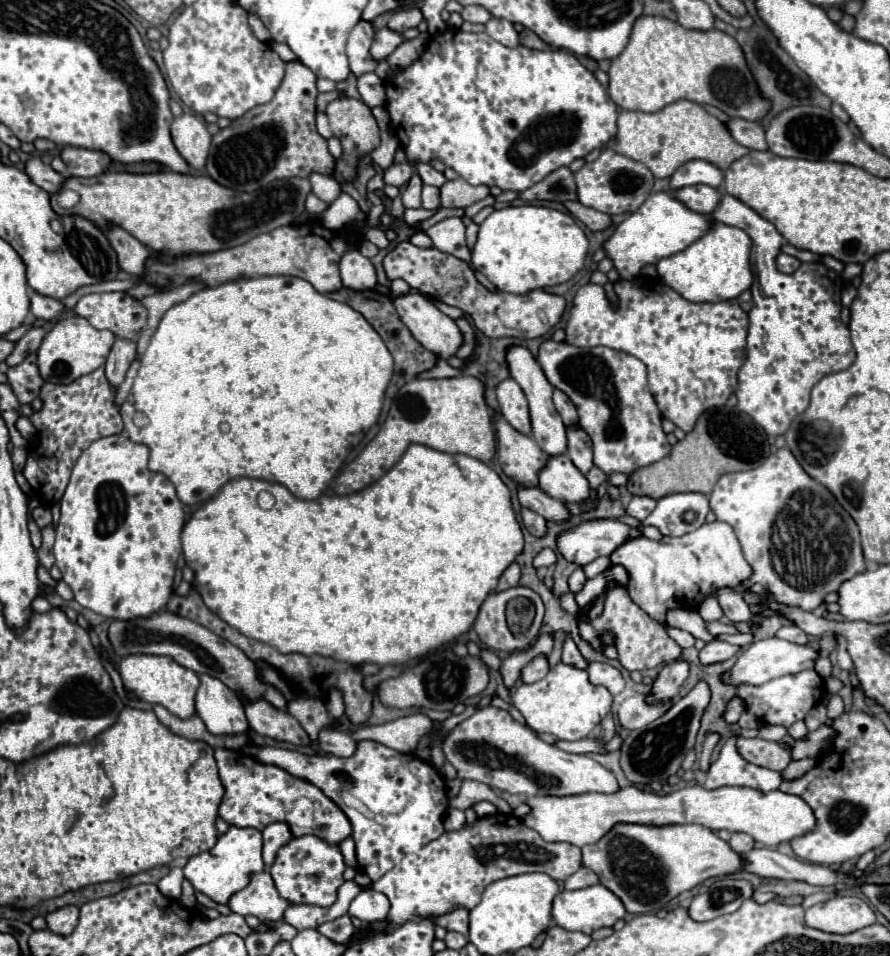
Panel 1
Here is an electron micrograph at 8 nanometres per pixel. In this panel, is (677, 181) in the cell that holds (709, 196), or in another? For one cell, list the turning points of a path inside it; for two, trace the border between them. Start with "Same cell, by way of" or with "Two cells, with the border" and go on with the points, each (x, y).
Two cells, with the border (674, 192), (677, 192), (679, 189), (682, 189), (683, 187), (690, 187), (691, 185), (700, 184), (710, 185), (716, 188), (721, 187)

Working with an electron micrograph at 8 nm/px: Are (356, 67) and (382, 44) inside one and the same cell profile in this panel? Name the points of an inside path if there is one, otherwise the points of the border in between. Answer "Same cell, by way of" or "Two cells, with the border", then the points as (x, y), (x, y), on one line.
Two cells, with the border (376, 31), (376, 35), (373, 39), (370, 52), (371, 57), (373, 57), (373, 59), (378, 62)

